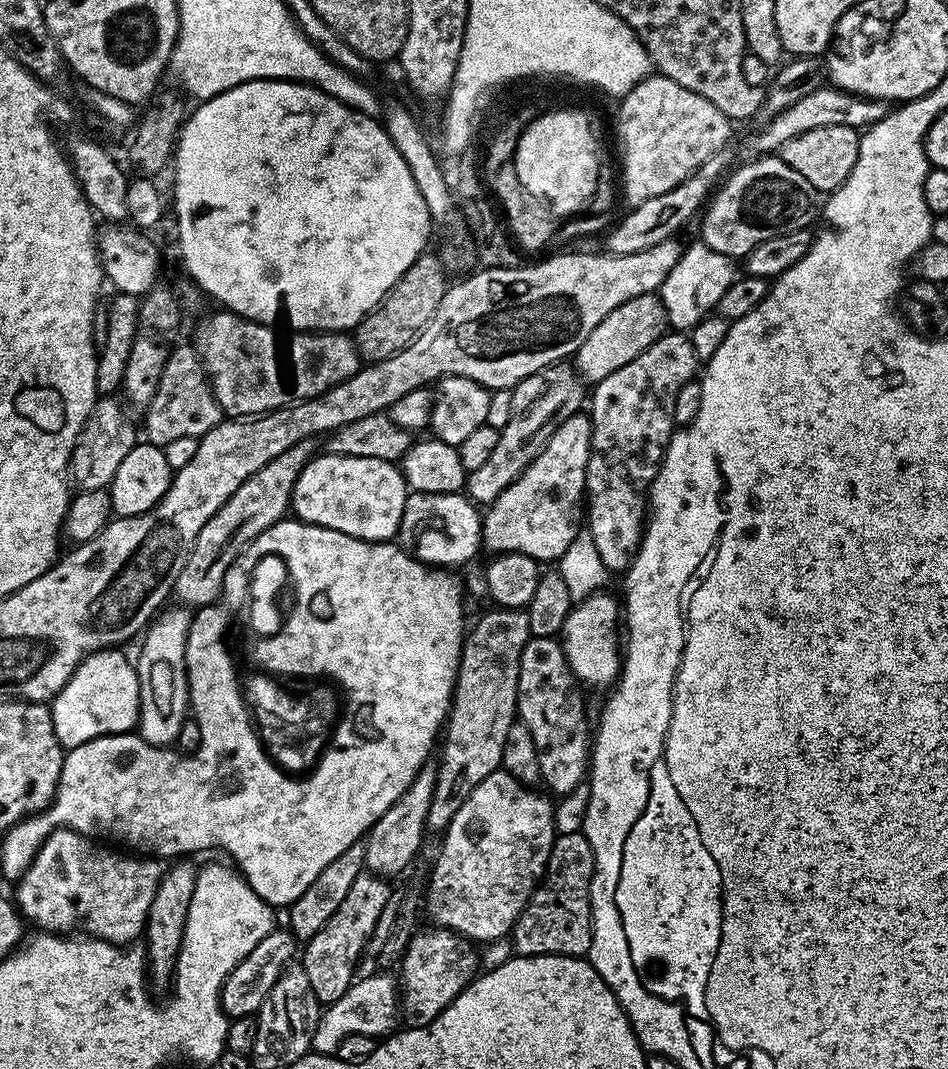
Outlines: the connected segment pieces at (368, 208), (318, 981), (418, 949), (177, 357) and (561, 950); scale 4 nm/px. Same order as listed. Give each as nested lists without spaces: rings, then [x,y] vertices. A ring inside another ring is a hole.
[[[251,80],[251,81],[250,81],[250,82],[246,82],[246,83],[245,83],[245,84],[239,84],[239,85],[238,85],[238,86],[234,86],[234,87],[233,87],[233,88],[231,88],[231,89],[230,89],[230,90],[226,90],[226,91],[225,91],[225,92],[223,92],[223,93],[222,93],[222,94],[218,94],[218,95],[217,95],[217,96],[212,96],[212,97],[210,97],[210,98],[209,98],[209,99],[208,99],[208,100],[206,100],[206,101],[203,101],[203,102],[200,102],[200,103],[197,103],[197,104],[196,104],[196,105],[195,105],[195,106],[196,106],[196,107],[197,107],[197,108],[196,108],[196,109],[194,109],[194,107],[193,107],[193,108],[192,108],[192,109],[191,109],[191,112],[190,112],[190,115],[189,115],[189,116],[188,116],[188,117],[187,117],[187,119],[185,119],[185,120],[184,120],[184,122],[183,122],[183,123],[182,123],[182,124],[181,124],[181,126],[180,126],[180,130],[179,130],[179,135],[178,135],[178,136],[177,136],[177,137],[176,137],[176,142],[175,142],[175,149],[174,149],[174,166],[175,166],[175,164],[176,164],[176,177],[174,177],[174,178],[173,178],[173,180],[172,180],[172,196],[171,196],[171,192],[170,192],[170,204],[171,204],[171,207],[172,207],[172,204],[173,204],[173,206],[174,206],[174,207],[176,207],[176,232],[177,232],[177,234],[178,234],[178,235],[180,235],[180,256],[181,256],[181,258],[182,258],[182,259],[184,259],[184,268],[185,268],[185,270],[186,270],[186,271],[188,271],[188,272],[189,272],[189,274],[190,274],[190,275],[192,275],[192,276],[193,276],[193,278],[194,278],[194,279],[196,279],[196,284],[197,284],[197,286],[198,286],[198,287],[200,287],[200,288],[201,288],[201,290],[202,290],[202,291],[204,291],[204,292],[209,292],[209,294],[210,294],[210,295],[212,295],[212,296],[213,296],[213,298],[214,298],[214,299],[216,299],[216,300],[217,300],[217,302],[218,302],[218,303],[220,303],[220,304],[217,304],[217,305],[220,305],[220,306],[223,306],[223,307],[224,307],[224,308],[225,308],[225,309],[227,309],[227,311],[230,311],[230,312],[236,312],[236,313],[237,313],[237,314],[239,314],[239,316],[245,316],[245,317],[246,317],[246,319],[247,319],[247,320],[253,320],[253,321],[254,321],[254,323],[255,323],[255,324],[266,324],[266,325],[269,325],[269,326],[276,326],[276,325],[279,325],[279,323],[278,323],[278,322],[279,322],[279,320],[280,320],[280,319],[284,319],[284,320],[285,320],[285,322],[286,322],[286,323],[288,323],[288,324],[289,324],[289,326],[290,326],[290,327],[289,327],[289,329],[292,329],[292,330],[295,330],[295,331],[298,331],[298,332],[311,332],[311,333],[313,333],[313,334],[315,334],[315,333],[317,333],[317,332],[344,332],[344,331],[345,331],[345,330],[352,330],[352,329],[355,329],[355,327],[356,327],[356,324],[357,324],[357,323],[358,323],[358,322],[362,322],[362,318],[366,318],[366,314],[370,314],[370,313],[371,313],[371,312],[372,312],[372,311],[374,311],[374,309],[376,309],[376,307],[377,307],[377,306],[379,306],[379,305],[380,305],[380,303],[382,303],[382,302],[383,302],[383,300],[384,300],[384,298],[385,298],[385,296],[387,296],[387,295],[388,295],[388,293],[389,293],[389,292],[391,292],[391,291],[392,291],[392,288],[393,288],[393,287],[394,287],[394,285],[396,285],[396,283],[398,283],[398,282],[399,282],[399,281],[400,281],[400,279],[401,279],[401,278],[402,278],[402,274],[406,274],[406,270],[410,270],[410,266],[414,266],[414,262],[415,262],[415,261],[416,261],[416,259],[417,259],[417,258],[419,258],[419,256],[422,256],[422,255],[425,255],[425,252],[426,252],[426,249],[427,249],[427,248],[424,248],[424,247],[426,247],[426,246],[427,246],[427,244],[428,244],[428,231],[430,231],[430,230],[431,230],[431,228],[434,228],[434,221],[433,221],[433,218],[432,218],[432,215],[430,215],[430,213],[429,213],[429,212],[428,212],[428,211],[427,211],[427,210],[426,210],[426,202],[422,202],[422,194],[418,194],[418,186],[414,186],[414,174],[410,174],[410,166],[406,166],[406,158],[402,158],[402,154],[398,154],[398,150],[397,150],[397,149],[396,149],[396,147],[395,147],[395,146],[394,146],[394,142],[393,142],[393,141],[392,141],[392,140],[391,140],[391,139],[390,139],[390,138],[389,138],[389,136],[388,136],[388,132],[387,132],[387,131],[386,131],[386,130],[385,130],[385,129],[384,129],[384,127],[383,127],[383,126],[382,126],[382,124],[381,124],[381,121],[380,121],[380,120],[379,120],[379,119],[376,119],[376,120],[371,120],[371,118],[370,118],[370,117],[371,117],[371,115],[369,115],[369,113],[368,113],[368,112],[356,112],[356,111],[354,111],[354,110],[353,110],[353,109],[352,109],[352,108],[347,108],[347,107],[346,107],[346,106],[345,106],[345,104],[343,104],[343,103],[342,103],[342,102],[338,102],[338,101],[337,101],[337,100],[335,100],[335,99],[334,99],[334,98],[333,98],[333,96],[328,96],[328,95],[327,95],[327,94],[325,94],[325,93],[324,93],[324,92],[322,92],[322,91],[320,91],[320,89],[319,89],[319,88],[313,88],[313,87],[312,87],[312,85],[311,85],[311,84],[306,84],[306,83],[303,83],[303,82],[297,82],[297,81],[294,81],[294,80]]]
[[[360,872],[350,885],[345,900],[338,905],[338,910],[334,910],[330,922],[326,922],[326,926],[322,926],[322,930],[318,930],[318,934],[314,934],[314,938],[303,945],[302,963],[306,978],[310,978],[310,990],[314,990],[321,1005],[338,1002],[338,998],[342,998],[342,994],[346,994],[348,987],[354,983],[356,963],[359,962],[360,955],[365,955],[370,934],[374,926],[378,926],[378,917],[394,894],[393,889],[388,889],[388,884],[385,877],[377,876],[375,872]]]
[[[428,926],[408,944],[398,971],[398,1012],[403,1023],[424,1028],[478,975],[478,948],[467,936],[449,928]]]
[[[191,343],[180,344],[168,353],[168,361],[162,370],[162,378],[158,378],[158,390],[150,403],[144,416],[144,432],[147,443],[159,444],[161,446],[175,442],[177,438],[199,438],[205,436],[214,426],[222,422],[222,413],[218,402],[212,393],[212,385],[208,383],[208,378],[204,374],[204,364],[200,360],[200,355],[196,352]]]
[[[583,831],[557,835],[544,876],[512,927],[510,939],[515,955],[587,957],[592,941],[592,875],[595,873],[594,850]]]

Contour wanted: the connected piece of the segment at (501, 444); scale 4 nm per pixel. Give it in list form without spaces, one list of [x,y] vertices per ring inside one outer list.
[[[571,363],[552,364],[549,368],[530,374],[512,389],[510,402],[510,422],[500,429],[498,446],[490,454],[483,466],[467,473],[466,495],[473,504],[487,506],[495,502],[498,494],[506,490],[520,476],[522,470],[528,468],[532,459],[542,451],[544,444],[552,437],[552,433],[562,421],[581,411],[580,403],[586,400],[586,388],[575,367]]]

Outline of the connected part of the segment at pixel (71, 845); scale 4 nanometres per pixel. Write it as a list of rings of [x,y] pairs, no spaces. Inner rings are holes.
[[[55,828],[36,851],[36,857],[30,862],[26,874],[15,881],[14,903],[29,925],[37,924],[40,927],[37,929],[45,933],[72,934],[75,928],[85,928],[89,937],[104,940],[107,944],[131,945],[139,936],[141,939],[145,931],[148,911],[154,902],[160,879],[165,874],[165,865],[159,859],[145,858],[140,854],[123,856],[120,852],[111,852],[92,840],[95,839],[91,835],[76,832],[73,828]]]

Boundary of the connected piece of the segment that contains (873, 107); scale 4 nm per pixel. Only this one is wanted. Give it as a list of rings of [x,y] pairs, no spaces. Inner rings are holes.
[[[822,86],[814,90],[814,94],[806,94],[806,98],[798,98],[794,106],[782,110],[767,121],[768,125],[752,140],[753,153],[772,154],[784,147],[790,138],[798,138],[798,134],[806,134],[806,130],[818,130],[818,126],[850,126],[857,130],[869,128],[872,124],[887,116],[889,105],[882,100],[872,100],[868,96],[855,96],[845,92],[843,88]]]

